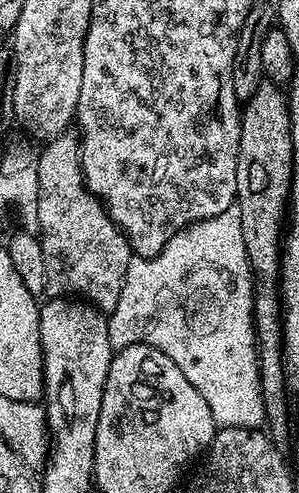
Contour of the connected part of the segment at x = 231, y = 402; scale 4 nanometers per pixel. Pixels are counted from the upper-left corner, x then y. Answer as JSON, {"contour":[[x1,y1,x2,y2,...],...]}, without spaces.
{"contour":[[235,206,224,210,224,214,216,214,207,220,197,220,196,223,188,225,182,231,177,232,164,246,164,250,160,250,155,256,131,259,126,281,120,290,120,302,116,302,116,310,109,313,108,316,110,347,117,350,133,344,156,346,156,350,168,354,168,358,172,358,172,362,176,362,176,366,180,366,184,378,188,378,188,382,192,382,192,386,196,386,196,390,200,390,204,402,208,402,208,406,212,410,214,422,218,428,261,429,266,424,266,411,262,397,262,383,258,373,258,345,254,342,253,292,254,278,250,270,248,254,245,252,240,210]]}

